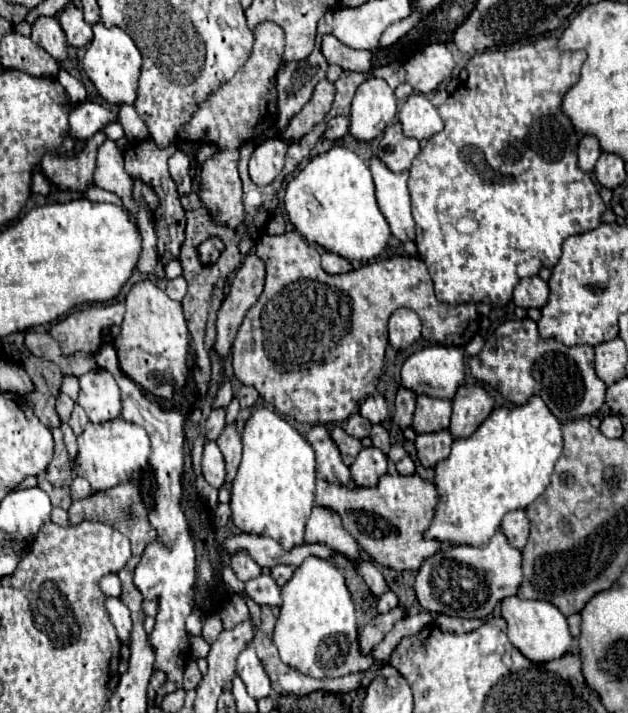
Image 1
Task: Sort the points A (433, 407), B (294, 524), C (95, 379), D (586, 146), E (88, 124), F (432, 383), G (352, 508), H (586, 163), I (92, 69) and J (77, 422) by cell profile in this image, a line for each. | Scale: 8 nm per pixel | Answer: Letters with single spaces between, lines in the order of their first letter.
A
B
C
D H
E
F
G
I
J

